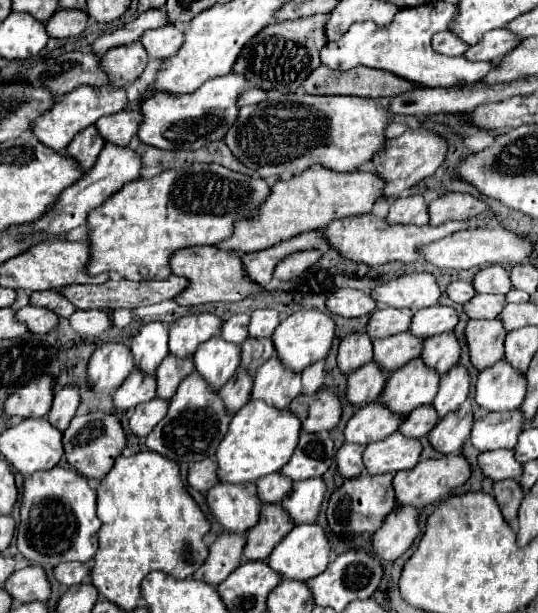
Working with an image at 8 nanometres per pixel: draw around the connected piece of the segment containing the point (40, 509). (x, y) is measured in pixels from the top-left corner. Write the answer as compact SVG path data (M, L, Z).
M58 465L50 471L38 471L24 481L16 541L18 551L26 559L42 567L56 567L62 561L92 561L98 551L96 533L100 525L102 521L96 517L96 491L74 469Z

